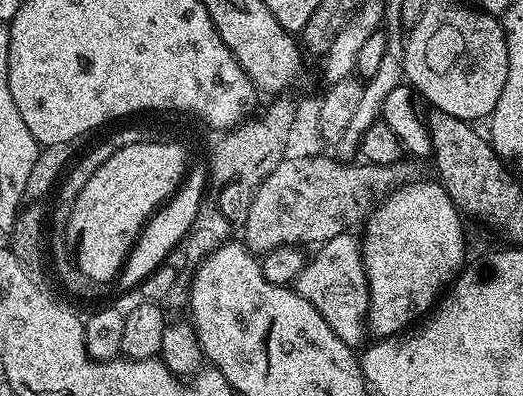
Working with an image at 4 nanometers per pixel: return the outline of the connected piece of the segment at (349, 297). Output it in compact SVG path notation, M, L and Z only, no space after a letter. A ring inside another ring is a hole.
M348 232L333 236L329 241L322 243L319 250L303 267L298 278L293 283L296 290L321 316L325 316L325 324L341 336L343 343L349 347L358 347L363 337L368 337L367 309L369 308L369 284L367 273L363 267L363 247L358 237Z

